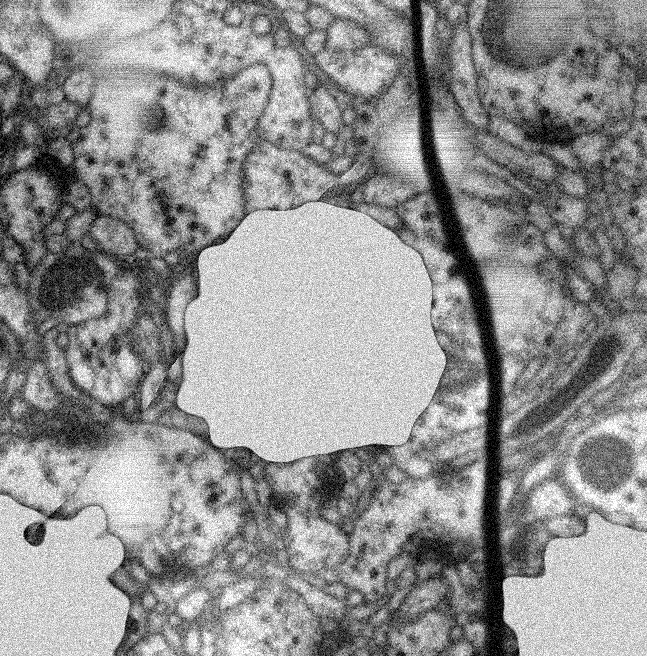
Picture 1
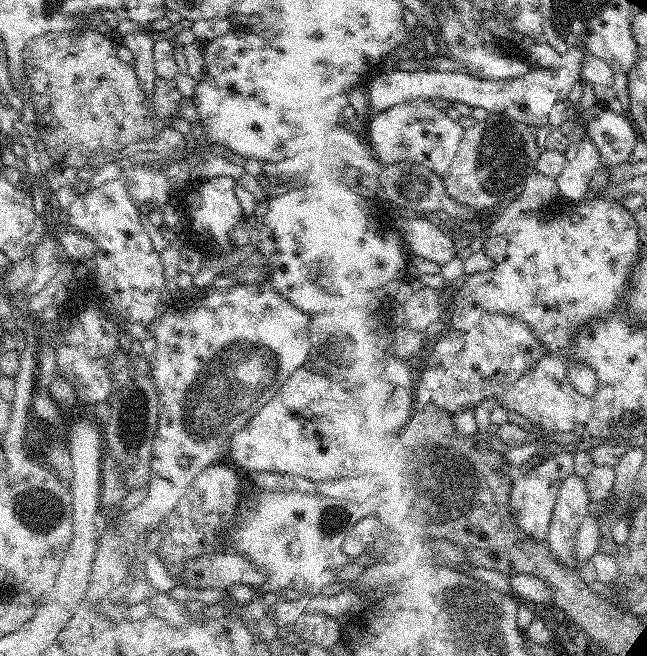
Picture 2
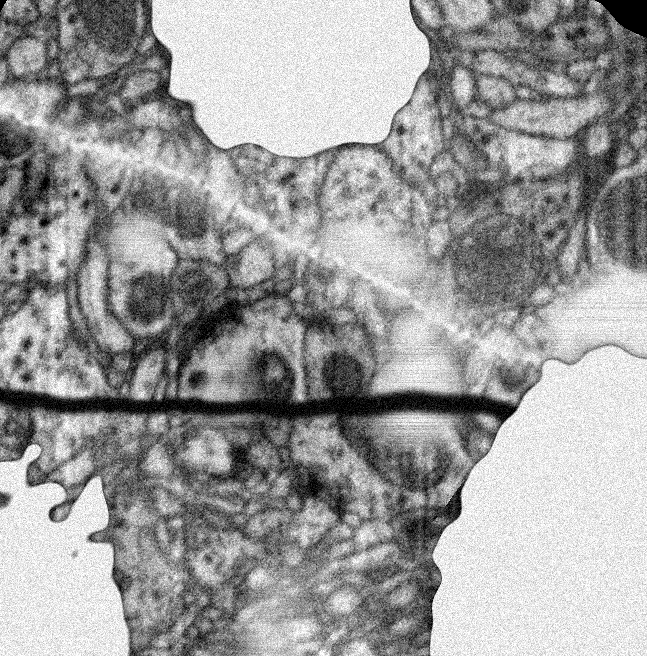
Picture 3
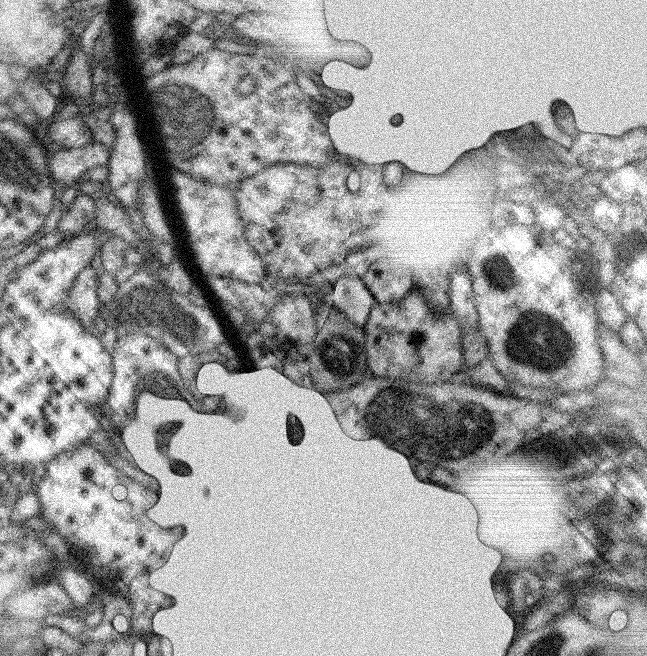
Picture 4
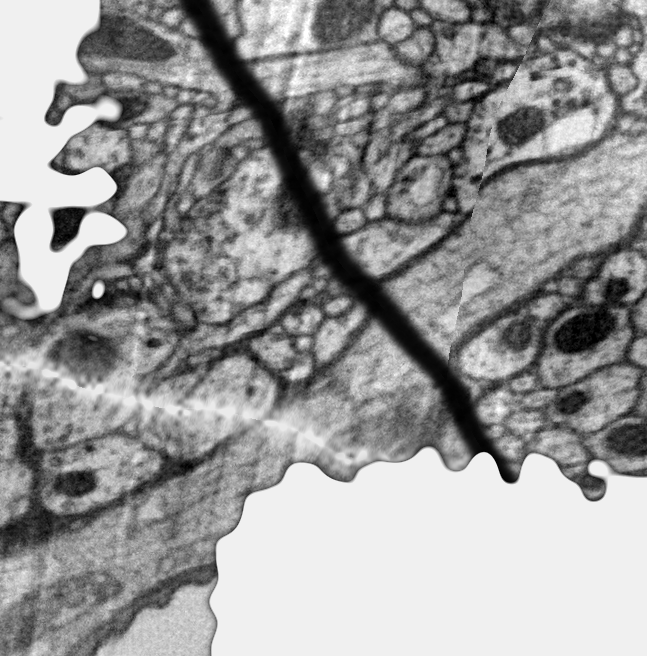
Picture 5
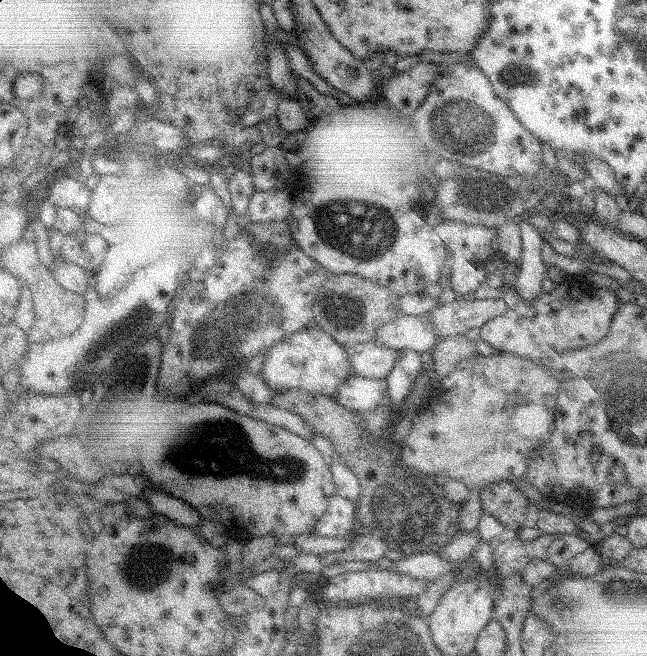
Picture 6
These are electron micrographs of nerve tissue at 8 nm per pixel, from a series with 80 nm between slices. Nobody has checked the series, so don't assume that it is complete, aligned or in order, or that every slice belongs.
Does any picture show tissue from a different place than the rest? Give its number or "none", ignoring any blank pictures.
5

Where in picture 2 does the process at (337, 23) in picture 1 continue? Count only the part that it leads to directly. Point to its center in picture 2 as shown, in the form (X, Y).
(572, 503)

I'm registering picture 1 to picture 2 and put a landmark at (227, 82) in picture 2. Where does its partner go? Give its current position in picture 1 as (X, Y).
(173, 535)

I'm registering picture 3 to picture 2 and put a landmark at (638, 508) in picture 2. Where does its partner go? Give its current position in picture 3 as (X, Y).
(514, 47)

